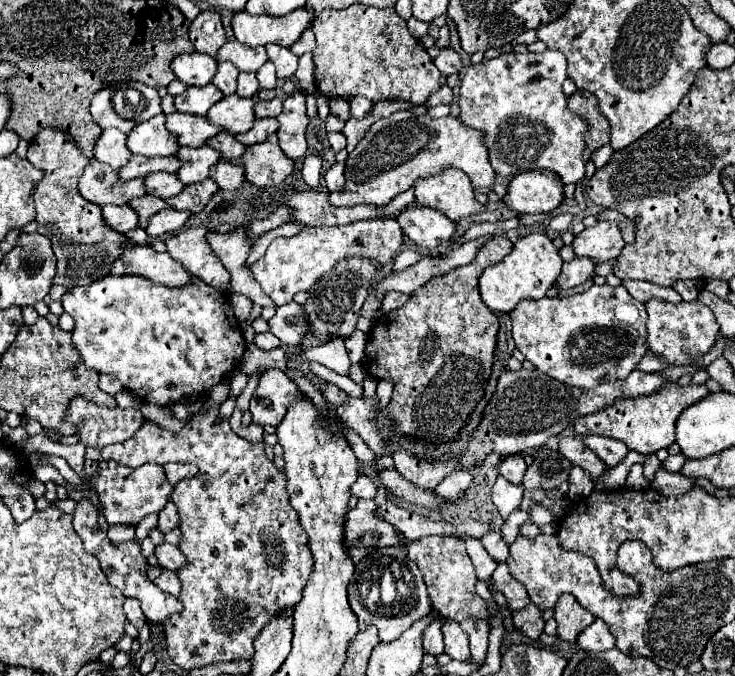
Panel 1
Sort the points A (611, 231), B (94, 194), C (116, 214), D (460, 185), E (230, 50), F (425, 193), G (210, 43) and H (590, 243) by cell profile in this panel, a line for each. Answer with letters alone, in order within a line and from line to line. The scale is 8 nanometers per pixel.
A H
B
C
D F
E
G

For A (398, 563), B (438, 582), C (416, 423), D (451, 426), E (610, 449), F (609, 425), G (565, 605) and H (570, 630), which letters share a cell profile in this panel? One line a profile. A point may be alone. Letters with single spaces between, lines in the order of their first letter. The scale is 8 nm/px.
A
B
C D
E
F
G H

